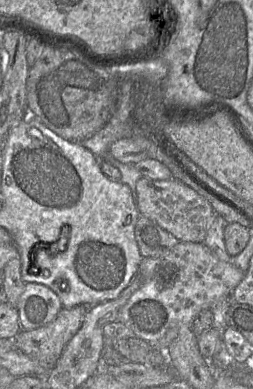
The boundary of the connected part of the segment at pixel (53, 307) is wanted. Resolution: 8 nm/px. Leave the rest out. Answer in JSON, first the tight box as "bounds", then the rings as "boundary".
{"bounds":[16,283,62,330],"boundary":[[[26,283],[16,307],[21,329],[33,330],[52,322],[62,309],[62,303],[48,286]]]}

